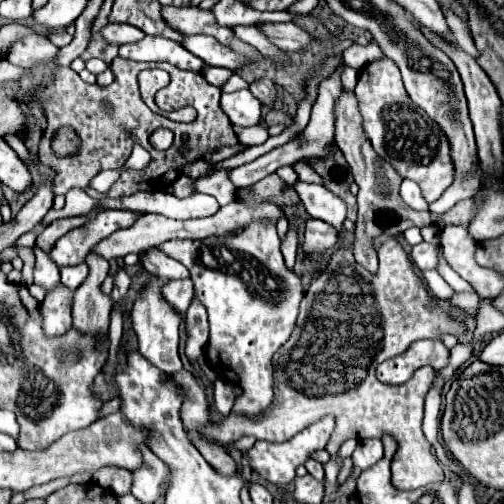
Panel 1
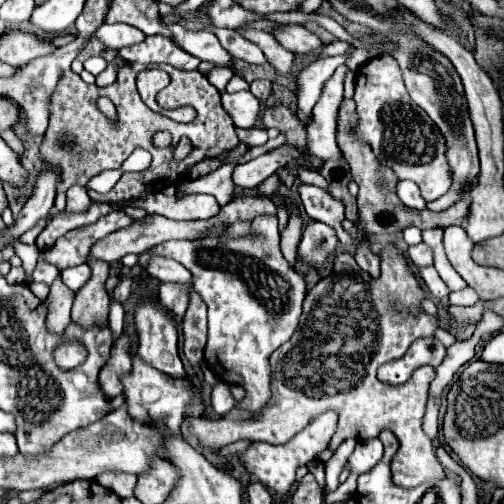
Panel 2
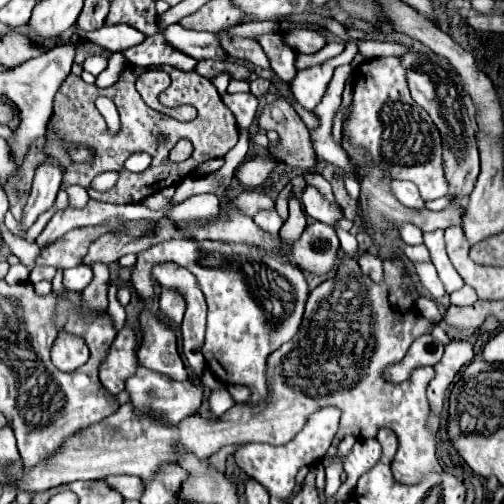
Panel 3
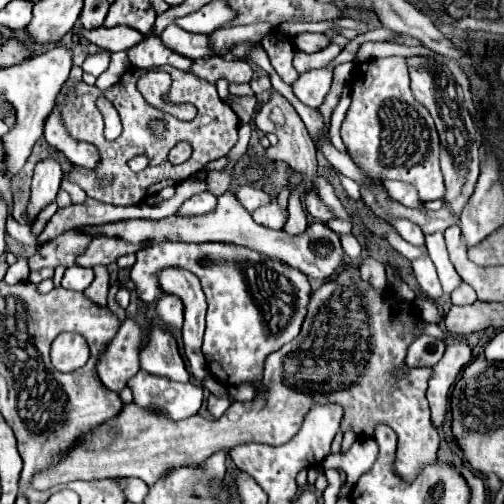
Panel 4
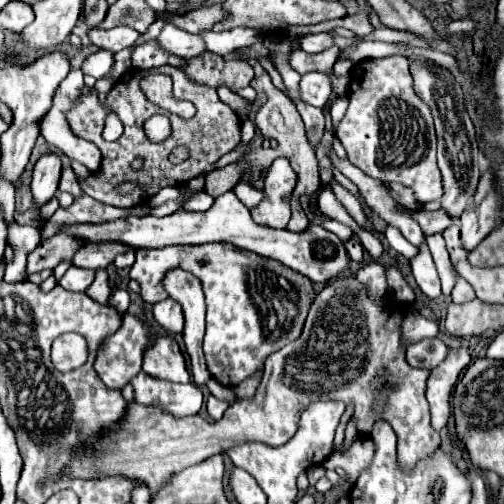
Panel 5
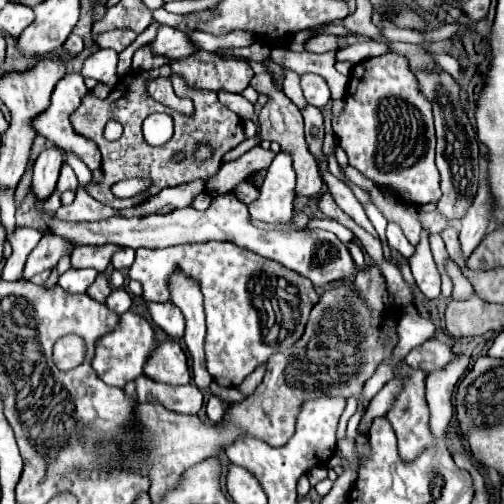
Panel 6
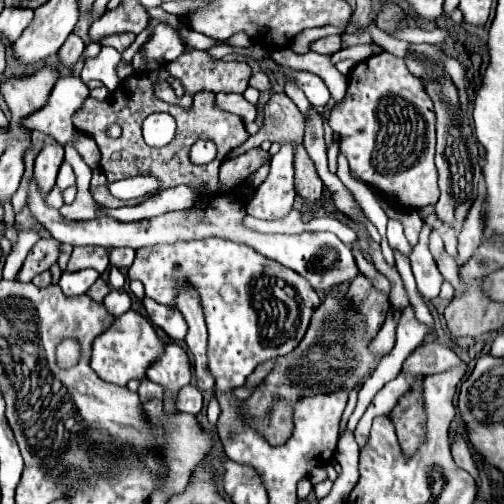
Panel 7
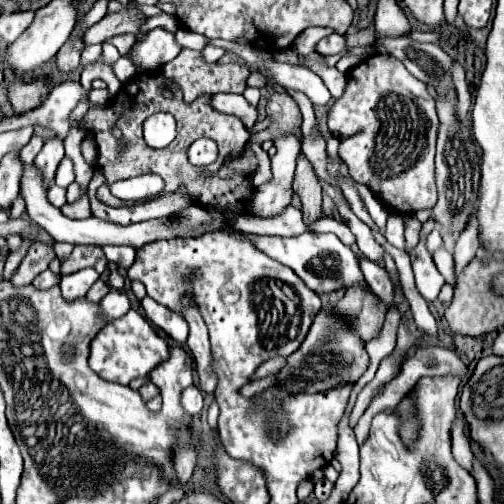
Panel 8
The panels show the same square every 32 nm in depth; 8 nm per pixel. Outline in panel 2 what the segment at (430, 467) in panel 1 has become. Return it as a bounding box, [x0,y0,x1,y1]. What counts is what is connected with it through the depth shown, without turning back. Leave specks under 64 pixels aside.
[182,244,450,488]

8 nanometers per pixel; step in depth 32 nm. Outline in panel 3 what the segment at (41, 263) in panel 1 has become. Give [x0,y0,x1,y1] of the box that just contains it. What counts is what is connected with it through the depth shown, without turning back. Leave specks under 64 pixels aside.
[30,266,56,282]

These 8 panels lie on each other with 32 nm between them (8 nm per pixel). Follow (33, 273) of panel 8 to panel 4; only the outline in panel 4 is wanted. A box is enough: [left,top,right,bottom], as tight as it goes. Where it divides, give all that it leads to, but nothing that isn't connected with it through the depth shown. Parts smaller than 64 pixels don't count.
[30,230,92,270]

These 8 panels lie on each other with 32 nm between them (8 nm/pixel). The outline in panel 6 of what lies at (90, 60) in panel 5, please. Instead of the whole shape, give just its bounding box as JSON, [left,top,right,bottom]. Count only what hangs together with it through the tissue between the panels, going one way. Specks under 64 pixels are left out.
[82,50,118,88]

